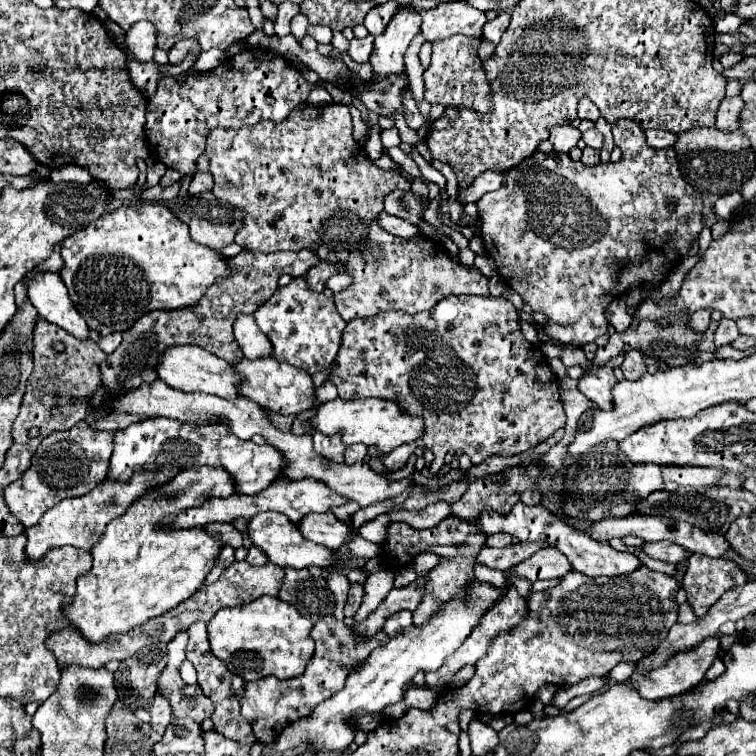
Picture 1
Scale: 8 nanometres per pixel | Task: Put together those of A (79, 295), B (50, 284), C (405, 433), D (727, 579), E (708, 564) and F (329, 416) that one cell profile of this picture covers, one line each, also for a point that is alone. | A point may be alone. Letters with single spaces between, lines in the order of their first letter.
A
B
C F
D E

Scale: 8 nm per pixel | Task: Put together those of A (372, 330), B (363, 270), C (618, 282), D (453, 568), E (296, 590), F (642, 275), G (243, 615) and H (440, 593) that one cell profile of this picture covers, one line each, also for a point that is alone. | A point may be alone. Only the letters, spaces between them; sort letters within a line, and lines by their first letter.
A
B
C F
D H
E
G

